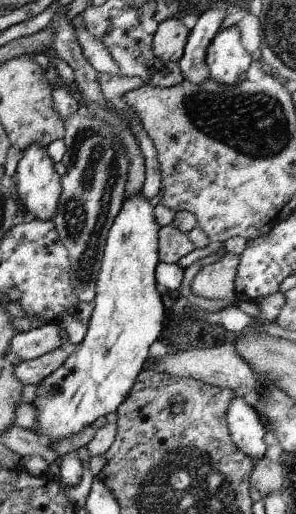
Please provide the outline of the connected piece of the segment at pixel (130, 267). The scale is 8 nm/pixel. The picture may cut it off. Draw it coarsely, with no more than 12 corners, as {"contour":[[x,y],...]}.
{"contour":[[124,200],[84,340],[38,386],[43,443],[130,396],[163,332],[160,226]]}

